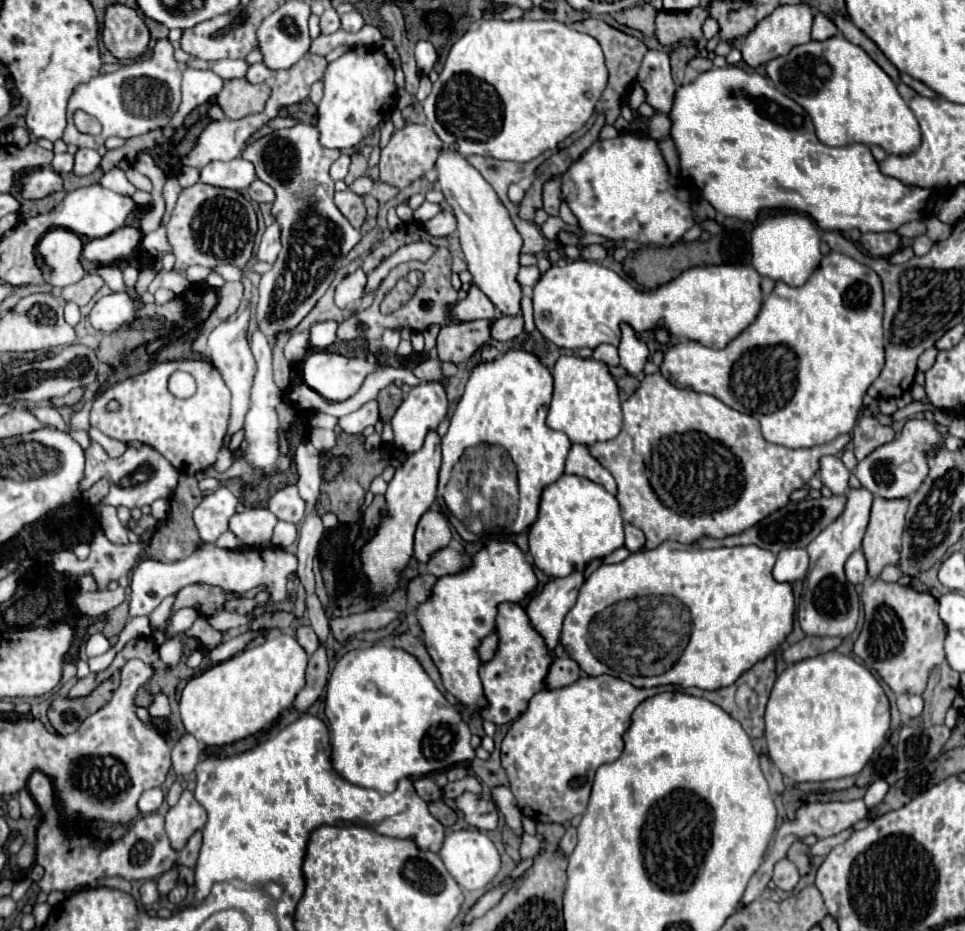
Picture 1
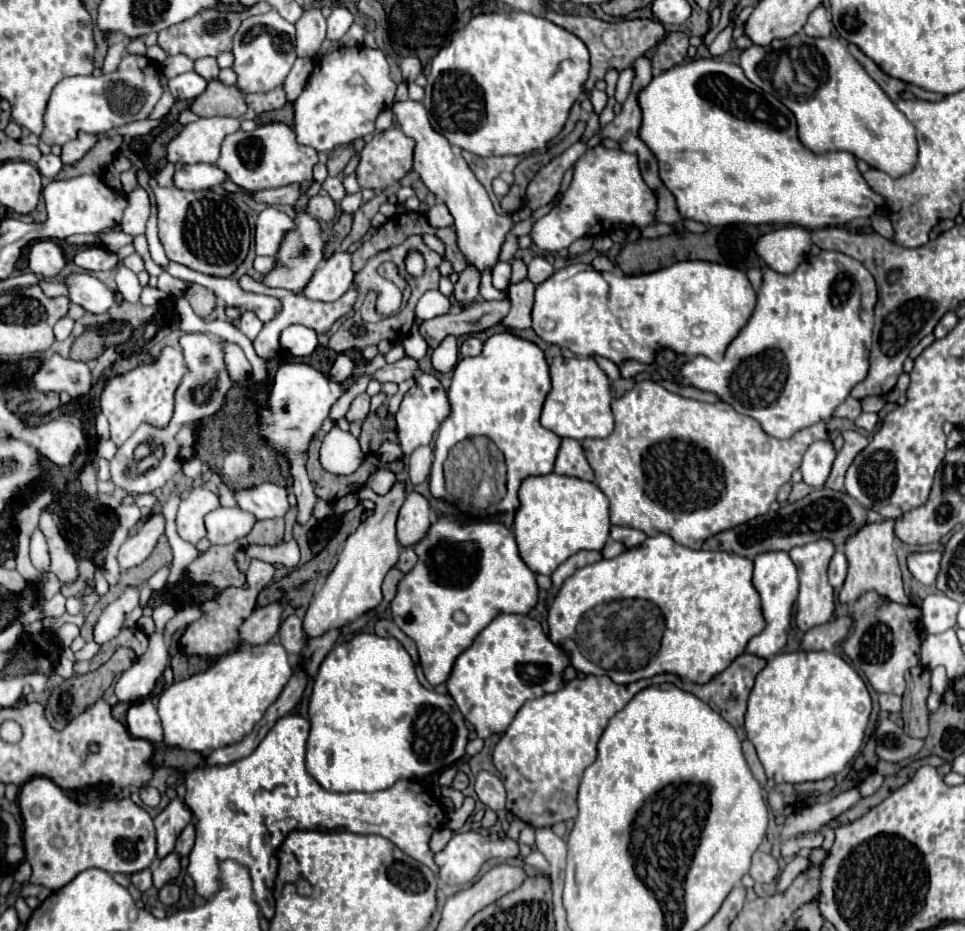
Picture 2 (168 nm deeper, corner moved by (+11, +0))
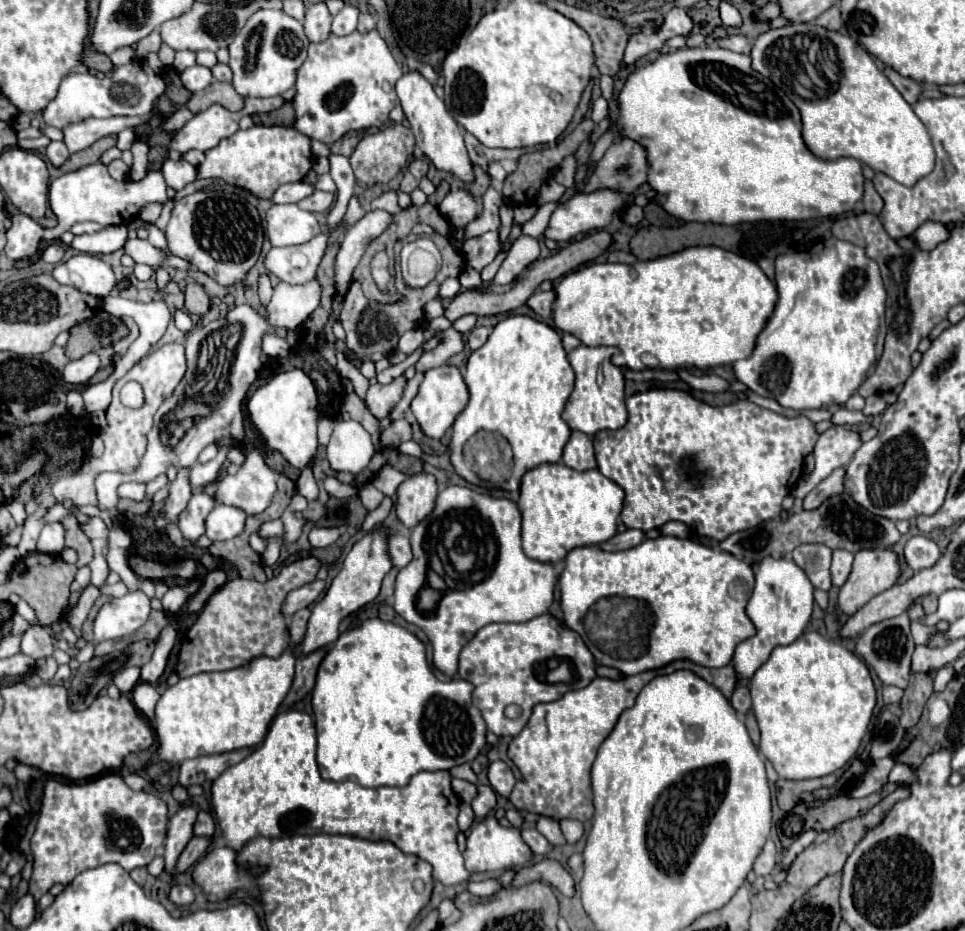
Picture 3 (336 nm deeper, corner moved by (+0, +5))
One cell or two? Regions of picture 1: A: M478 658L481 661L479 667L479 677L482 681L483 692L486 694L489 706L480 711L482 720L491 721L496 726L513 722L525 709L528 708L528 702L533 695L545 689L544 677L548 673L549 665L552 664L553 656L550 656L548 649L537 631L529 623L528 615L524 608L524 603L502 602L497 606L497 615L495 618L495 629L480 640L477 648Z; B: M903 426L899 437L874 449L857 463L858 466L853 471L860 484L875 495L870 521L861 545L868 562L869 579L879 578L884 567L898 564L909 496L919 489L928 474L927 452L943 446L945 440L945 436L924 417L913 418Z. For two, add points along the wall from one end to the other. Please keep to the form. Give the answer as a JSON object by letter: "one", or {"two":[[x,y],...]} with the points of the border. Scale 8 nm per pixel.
{"A":{"two":[[495,627],[498,633],[497,651],[490,660],[481,663]]},"B":{"two":[[875,497],[897,498],[906,496],[908,498]]}}

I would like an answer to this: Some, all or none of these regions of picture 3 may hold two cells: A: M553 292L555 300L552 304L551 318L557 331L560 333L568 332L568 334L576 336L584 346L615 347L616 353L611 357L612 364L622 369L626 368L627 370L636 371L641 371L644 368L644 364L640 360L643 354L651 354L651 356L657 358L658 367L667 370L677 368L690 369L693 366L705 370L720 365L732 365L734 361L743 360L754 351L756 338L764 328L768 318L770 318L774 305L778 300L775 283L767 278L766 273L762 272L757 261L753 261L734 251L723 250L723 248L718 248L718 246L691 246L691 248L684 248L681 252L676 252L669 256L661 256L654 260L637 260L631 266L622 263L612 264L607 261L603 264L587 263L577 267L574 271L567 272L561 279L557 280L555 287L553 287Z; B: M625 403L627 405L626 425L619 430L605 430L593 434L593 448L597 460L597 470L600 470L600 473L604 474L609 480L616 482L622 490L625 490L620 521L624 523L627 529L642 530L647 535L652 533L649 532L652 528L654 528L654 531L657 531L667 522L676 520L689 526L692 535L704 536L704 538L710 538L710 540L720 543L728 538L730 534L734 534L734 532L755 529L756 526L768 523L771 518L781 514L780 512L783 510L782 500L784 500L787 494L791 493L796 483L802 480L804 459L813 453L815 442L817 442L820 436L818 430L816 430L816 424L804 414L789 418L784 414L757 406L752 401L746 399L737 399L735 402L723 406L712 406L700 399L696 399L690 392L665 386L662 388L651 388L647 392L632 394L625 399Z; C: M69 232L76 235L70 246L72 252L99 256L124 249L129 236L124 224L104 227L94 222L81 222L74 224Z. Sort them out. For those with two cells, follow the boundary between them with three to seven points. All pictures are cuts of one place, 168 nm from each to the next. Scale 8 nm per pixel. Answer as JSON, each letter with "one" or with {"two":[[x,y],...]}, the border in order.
{"A":"one","B":"one","C":{"two":[[104,227],[94,233],[76,235]]}}

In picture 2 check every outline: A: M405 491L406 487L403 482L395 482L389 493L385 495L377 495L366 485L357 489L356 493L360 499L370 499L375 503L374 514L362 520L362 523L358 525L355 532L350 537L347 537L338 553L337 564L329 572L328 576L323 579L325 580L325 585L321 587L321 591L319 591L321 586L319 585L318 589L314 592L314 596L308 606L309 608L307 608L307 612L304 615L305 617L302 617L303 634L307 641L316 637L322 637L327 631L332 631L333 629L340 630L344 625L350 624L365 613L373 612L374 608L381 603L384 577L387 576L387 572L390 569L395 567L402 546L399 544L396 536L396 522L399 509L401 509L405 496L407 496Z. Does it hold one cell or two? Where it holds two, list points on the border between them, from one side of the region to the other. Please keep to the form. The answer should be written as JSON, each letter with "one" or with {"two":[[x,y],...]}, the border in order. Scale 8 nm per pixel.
{"A":"one"}

